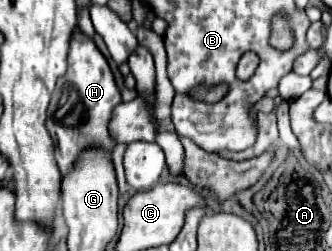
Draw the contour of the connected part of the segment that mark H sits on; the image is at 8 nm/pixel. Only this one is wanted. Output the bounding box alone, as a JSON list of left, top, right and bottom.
[46,31,122,175]

